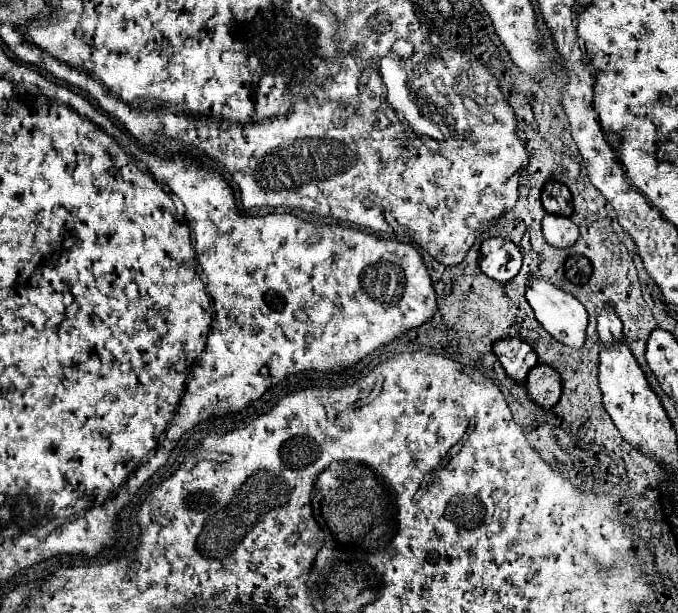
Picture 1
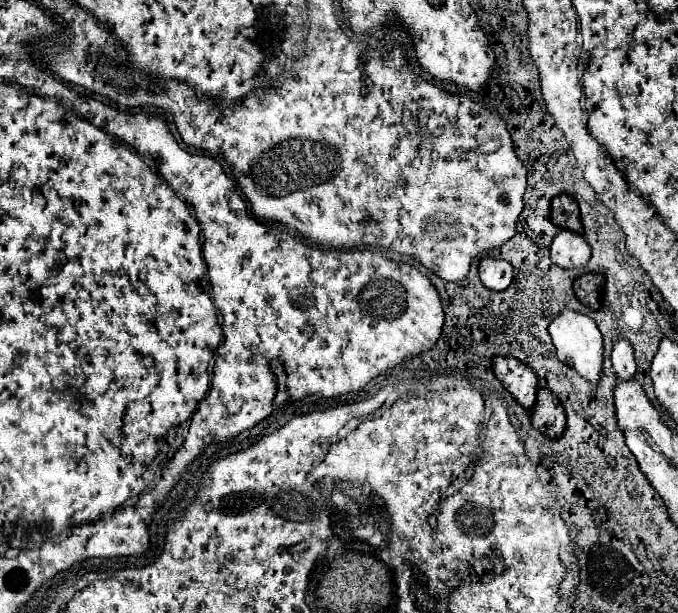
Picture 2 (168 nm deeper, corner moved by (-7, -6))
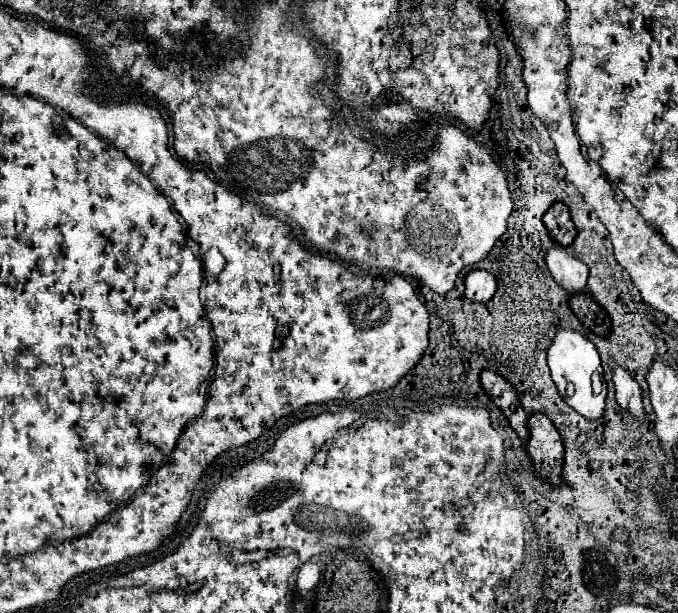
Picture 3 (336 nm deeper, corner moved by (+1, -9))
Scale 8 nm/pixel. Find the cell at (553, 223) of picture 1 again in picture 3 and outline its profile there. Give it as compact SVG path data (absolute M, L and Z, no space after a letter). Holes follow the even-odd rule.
M554 245L552 249L548 249L544 259L556 283L560 283L568 293L576 293L586 287L588 267L578 257L574 257L566 247Z

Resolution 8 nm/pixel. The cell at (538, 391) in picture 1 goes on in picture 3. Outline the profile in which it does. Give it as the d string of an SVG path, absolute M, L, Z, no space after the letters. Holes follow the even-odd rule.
M544 413L530 415L528 429L530 429L530 437L526 443L526 451L532 457L536 473L552 483L558 483L562 457L564 457L562 437L558 429Z

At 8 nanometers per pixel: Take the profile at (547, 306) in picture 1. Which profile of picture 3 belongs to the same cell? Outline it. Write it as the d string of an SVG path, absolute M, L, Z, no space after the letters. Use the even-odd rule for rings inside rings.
M560 329L554 335L552 345L548 349L548 367L552 371L552 379L554 379L560 395L566 399L566 403L572 409L576 409L586 419L602 417L604 403L606 403L604 369L600 365L600 355L588 337L584 337L582 333L574 331L574 329Z

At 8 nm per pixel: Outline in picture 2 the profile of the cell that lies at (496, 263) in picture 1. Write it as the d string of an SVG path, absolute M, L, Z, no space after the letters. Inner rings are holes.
M482 258L480 260L480 268L478 268L480 280L488 290L506 290L514 278L514 268L506 262L506 260L498 260L498 258Z

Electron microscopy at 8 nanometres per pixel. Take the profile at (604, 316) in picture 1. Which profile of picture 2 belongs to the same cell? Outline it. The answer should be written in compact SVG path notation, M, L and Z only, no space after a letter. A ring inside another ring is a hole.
M620 338L614 342L612 364L614 364L614 372L618 374L620 380L632 380L636 376L636 362L634 362L632 346L628 340Z

